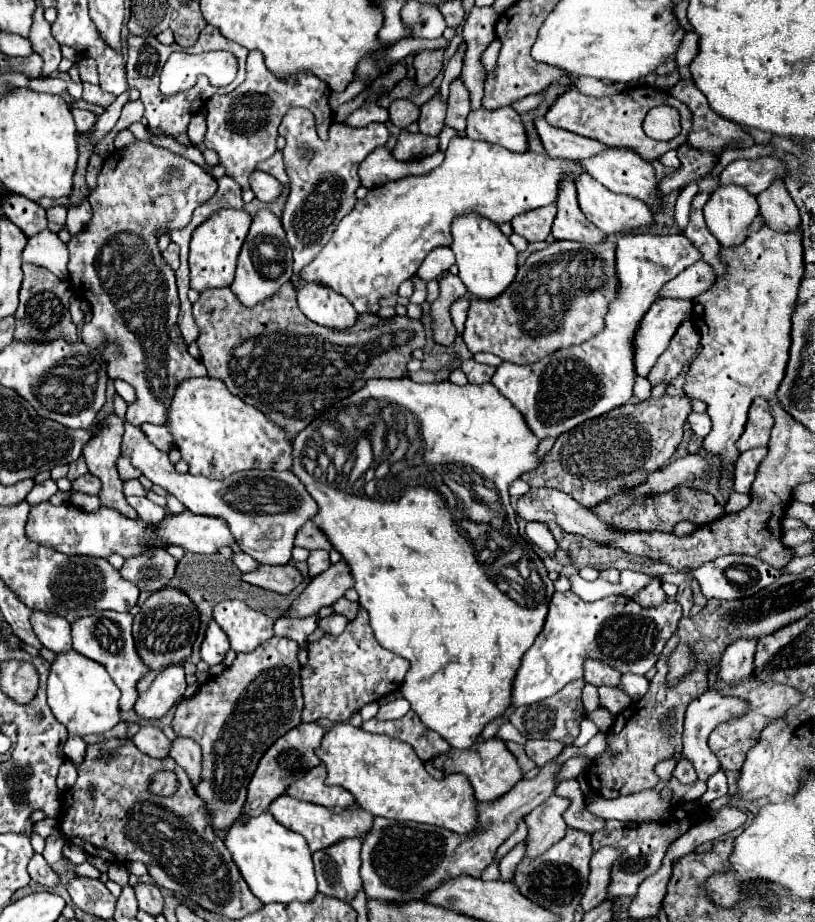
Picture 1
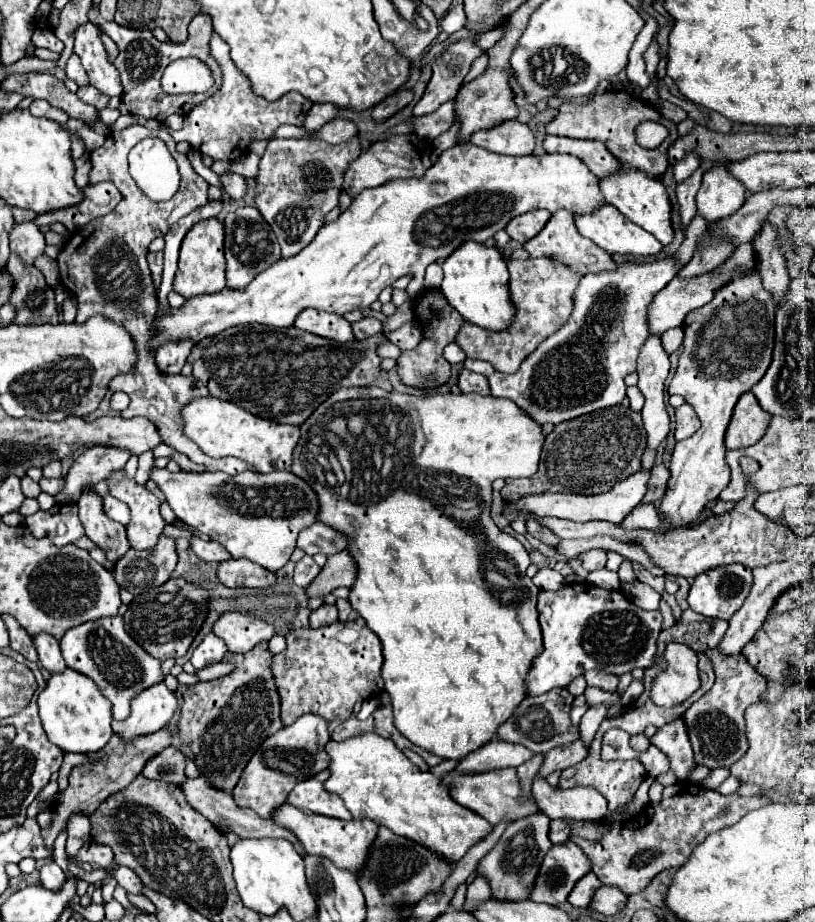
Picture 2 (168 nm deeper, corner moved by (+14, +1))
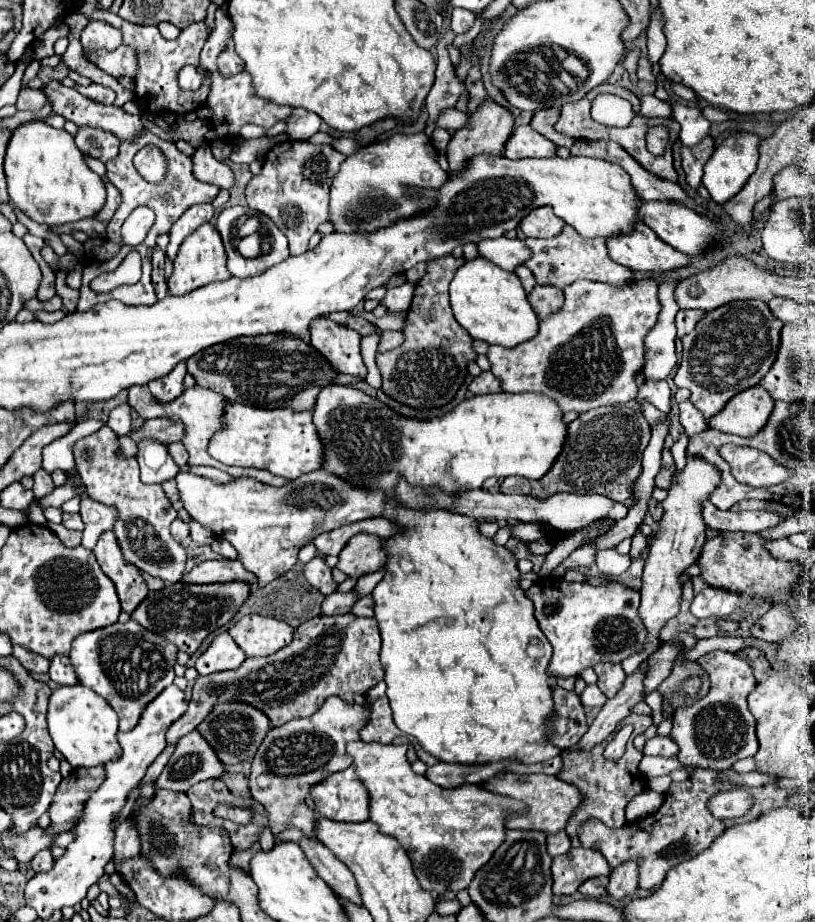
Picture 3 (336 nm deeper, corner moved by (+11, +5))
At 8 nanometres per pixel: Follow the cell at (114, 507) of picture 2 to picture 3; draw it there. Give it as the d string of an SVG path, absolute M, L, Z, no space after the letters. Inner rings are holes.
M79 485L79 493L83 497L81 501L81 517L85 523L83 529L83 547L85 549L93 549L99 535L107 529L113 529L115 521L117 521L117 511L113 511L113 505L101 505L99 501L93 501L91 497L87 497L85 487Z

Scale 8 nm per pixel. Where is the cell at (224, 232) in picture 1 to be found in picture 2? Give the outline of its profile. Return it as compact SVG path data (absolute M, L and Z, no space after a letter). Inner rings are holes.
M206 219L200 221L198 225L194 225L184 241L182 241L182 249L180 249L180 261L178 261L178 271L174 277L174 291L180 293L182 297L190 299L202 293L214 293L220 291L222 287L226 287L226 277L224 277L224 229L222 229L222 221L218 219Z

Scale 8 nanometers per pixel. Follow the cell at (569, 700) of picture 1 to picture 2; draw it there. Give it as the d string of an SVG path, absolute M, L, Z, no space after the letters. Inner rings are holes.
M552 689L538 697L526 697L526 701L522 701L522 705L516 709L514 717L510 717L510 721L500 725L498 737L510 743L520 743L532 753L548 753L554 747L574 743L580 737L580 731L570 721L572 701L574 697L566 689Z

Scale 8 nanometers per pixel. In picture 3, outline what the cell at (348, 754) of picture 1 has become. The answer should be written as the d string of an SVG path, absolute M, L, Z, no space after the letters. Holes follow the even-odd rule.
M353 741L345 747L353 757L355 773L369 793L369 821L377 823L383 833L401 841L403 849L411 851L411 861L421 887L433 897L445 889L465 889L475 871L485 865L493 851L505 839L505 813L517 811L523 805L511 797L491 793L477 785L461 785L443 789L417 775L407 761L405 745L381 745Z

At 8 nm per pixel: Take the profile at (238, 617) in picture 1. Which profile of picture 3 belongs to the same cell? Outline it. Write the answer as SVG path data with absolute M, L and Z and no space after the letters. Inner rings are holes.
M245 615L229 629L229 635L245 651L247 657L265 657L291 641L293 627L273 617Z

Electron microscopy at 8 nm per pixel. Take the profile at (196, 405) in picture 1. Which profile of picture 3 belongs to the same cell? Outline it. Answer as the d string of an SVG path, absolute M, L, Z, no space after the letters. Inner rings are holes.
M225 401L223 415L221 415L221 427L213 433L209 439L209 455L225 465L239 465L239 467L259 467L267 469L273 475L281 475L285 479L295 479L303 473L315 471L323 463L323 445L319 441L319 435L311 421L311 411L295 413L291 409L259 409L249 407L241 403Z

